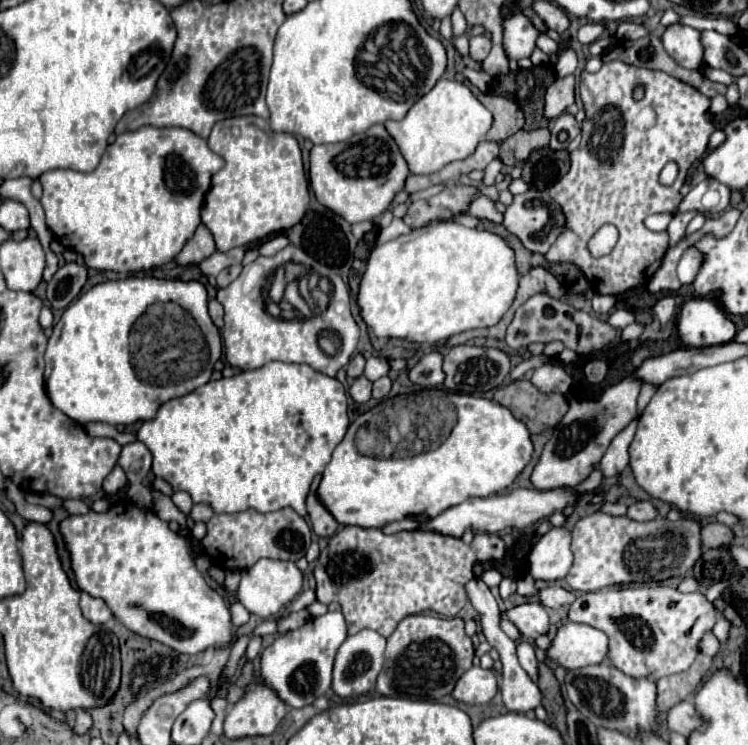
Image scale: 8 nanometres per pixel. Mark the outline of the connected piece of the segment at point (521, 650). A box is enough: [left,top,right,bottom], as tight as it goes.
[517,641,537,681]

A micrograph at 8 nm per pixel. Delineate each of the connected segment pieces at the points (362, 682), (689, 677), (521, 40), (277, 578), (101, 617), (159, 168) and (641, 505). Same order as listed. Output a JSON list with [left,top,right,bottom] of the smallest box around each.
[[331,629,386,699],[657,655,711,717],[503,9,539,61],[237,559,303,619],[79,593,113,623],[39,125,225,273],[625,501,657,521]]

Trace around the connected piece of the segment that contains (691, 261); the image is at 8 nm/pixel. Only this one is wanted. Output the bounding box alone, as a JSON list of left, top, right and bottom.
[677,255,699,285]

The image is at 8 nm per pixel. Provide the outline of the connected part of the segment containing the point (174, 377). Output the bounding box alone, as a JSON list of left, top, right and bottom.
[45,277,221,425]

